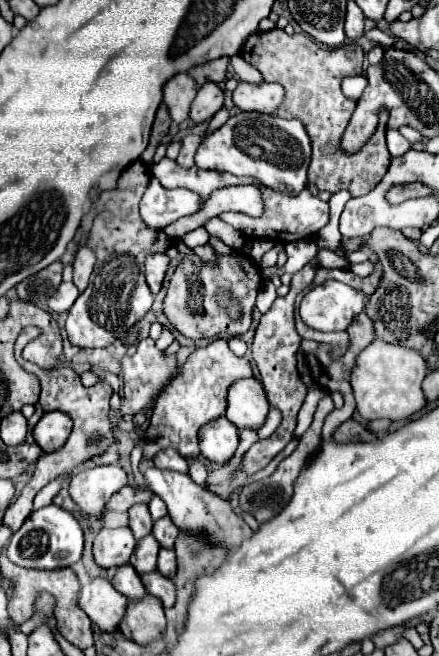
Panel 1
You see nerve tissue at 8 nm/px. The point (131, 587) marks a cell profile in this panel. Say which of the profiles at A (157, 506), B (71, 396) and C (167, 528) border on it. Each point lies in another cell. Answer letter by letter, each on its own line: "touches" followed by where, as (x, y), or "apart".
A: apart
B: apart
C: apart

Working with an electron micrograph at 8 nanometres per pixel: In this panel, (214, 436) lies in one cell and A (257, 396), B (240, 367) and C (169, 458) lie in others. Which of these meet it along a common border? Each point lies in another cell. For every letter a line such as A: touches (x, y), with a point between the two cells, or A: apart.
A: touches (231, 421)
B: touches (200, 429)
C: apart

